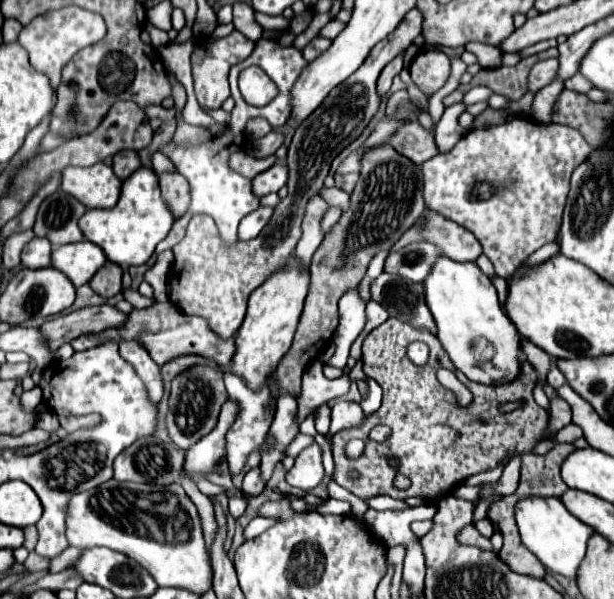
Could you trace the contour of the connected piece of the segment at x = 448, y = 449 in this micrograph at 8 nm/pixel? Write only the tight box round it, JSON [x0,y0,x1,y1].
[332,318,574,578]

